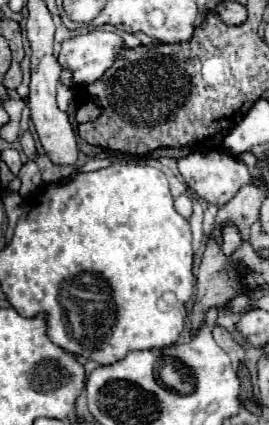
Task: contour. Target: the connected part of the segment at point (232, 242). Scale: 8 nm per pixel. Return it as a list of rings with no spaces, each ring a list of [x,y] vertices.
[[[228,225],[226,229],[224,229],[224,237],[222,237],[222,249],[224,249],[224,253],[226,255],[230,255],[232,251],[236,251],[238,247],[240,247],[240,233],[238,233],[238,229],[236,227],[232,227],[232,225]]]

